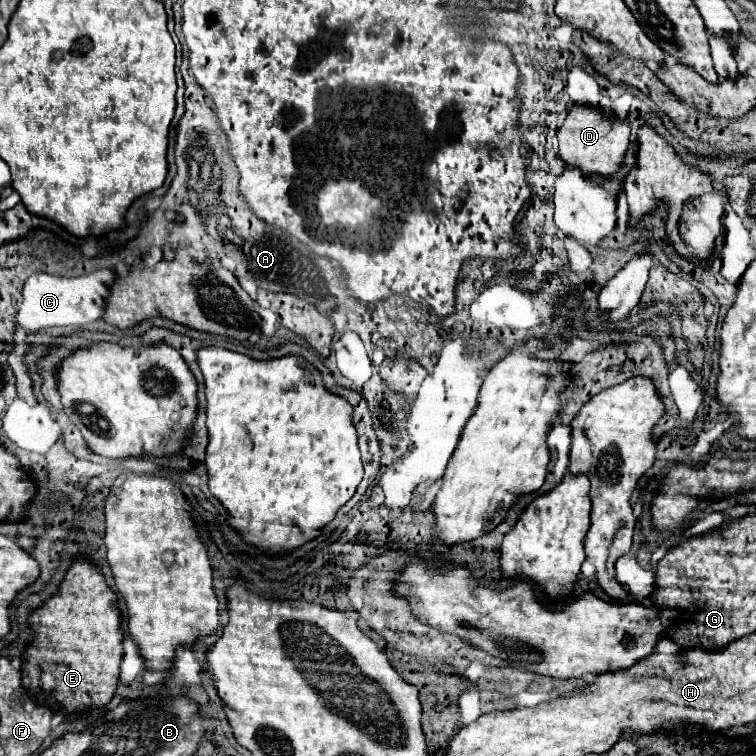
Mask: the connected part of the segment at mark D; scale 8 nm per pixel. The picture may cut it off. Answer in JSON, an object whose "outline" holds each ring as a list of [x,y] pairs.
{"outline":[[[572,106],[562,128],[558,130],[558,154],[566,166],[582,170],[584,176],[600,174],[604,178],[614,176],[624,164],[624,154],[628,150],[630,126],[626,120],[616,120],[604,116],[600,110],[590,106]]]}

